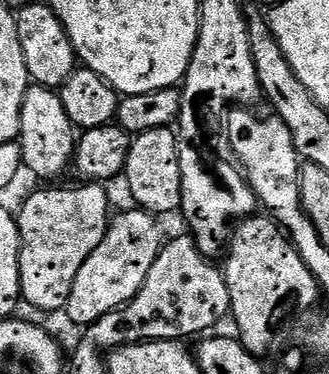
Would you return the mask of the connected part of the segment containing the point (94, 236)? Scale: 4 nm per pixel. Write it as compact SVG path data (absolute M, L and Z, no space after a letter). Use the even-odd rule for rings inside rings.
M86 182L83 188L46 188L43 192L34 192L22 204L22 213L17 213L18 233L22 239L20 246L20 286L22 300L42 312L61 313L68 302L68 294L72 294L72 282L76 282L76 274L80 274L80 266L88 262L88 254L104 242L104 234L110 227L112 211L110 200L101 183Z

